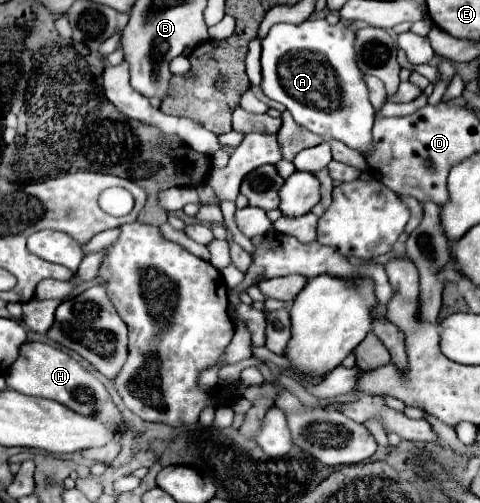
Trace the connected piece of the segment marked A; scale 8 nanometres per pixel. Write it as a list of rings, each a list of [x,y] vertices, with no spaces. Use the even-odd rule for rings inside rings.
[[[308,18],[302,24],[274,24],[262,40],[260,88],[268,98],[284,104],[300,126],[366,154],[372,150],[370,132],[376,110],[368,100],[352,42],[352,30],[340,22],[330,26],[324,18]]]

